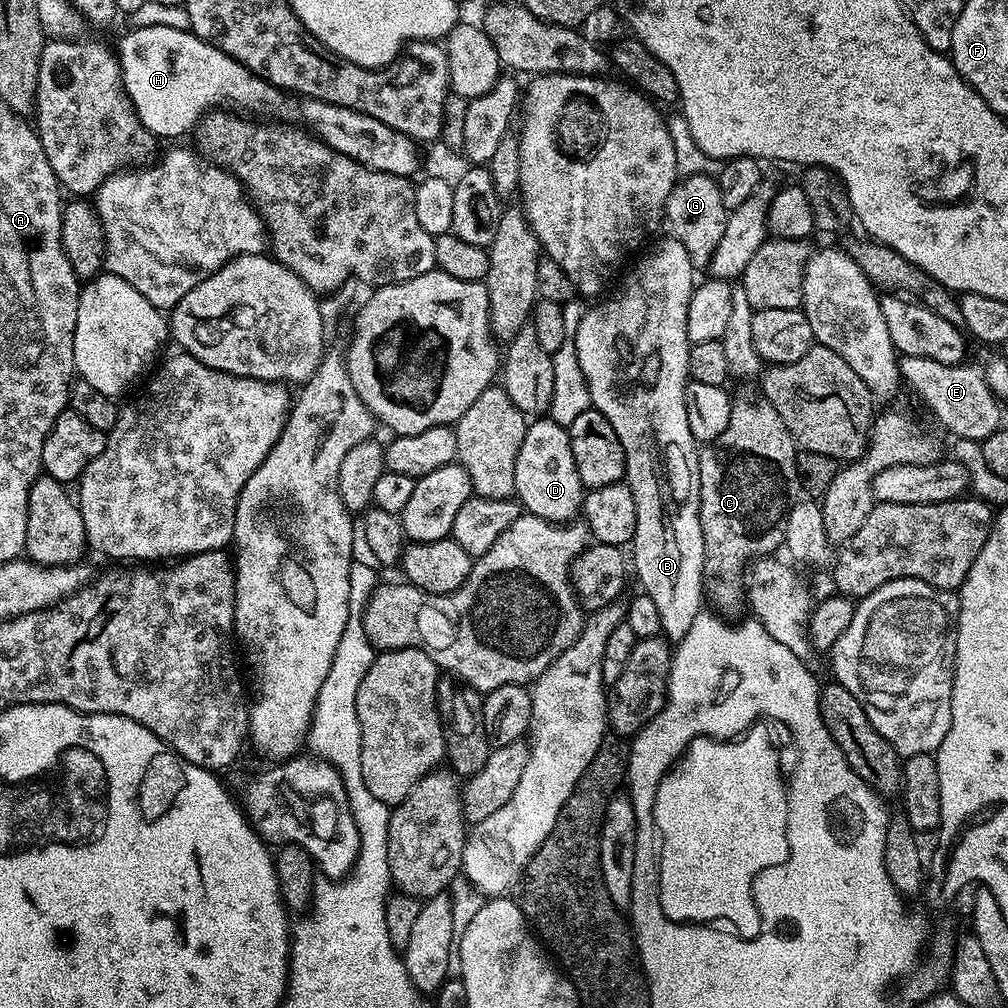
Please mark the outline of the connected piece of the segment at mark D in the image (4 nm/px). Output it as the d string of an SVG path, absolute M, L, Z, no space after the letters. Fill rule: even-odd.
M536 418L529 423L522 438L522 450L518 450L518 462L514 462L514 486L515 499L527 515L549 520L552 524L577 519L586 489L578 478L578 466L574 466L567 428L550 418Z

